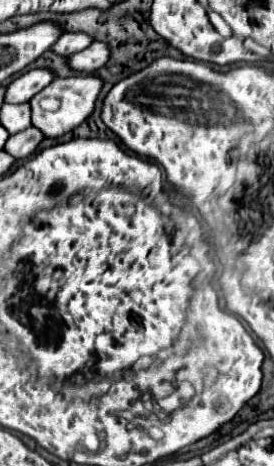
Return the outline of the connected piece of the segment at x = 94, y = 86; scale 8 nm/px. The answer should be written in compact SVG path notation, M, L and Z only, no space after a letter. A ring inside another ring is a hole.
M73 75L73 77L67 77L67 79L53 79L43 91L39 91L29 101L29 105L31 105L31 125L37 127L45 137L61 137L65 133L73 131L77 125L81 125L93 113L99 91L101 91L101 79L97 75ZM49 95L53 95L61 101L61 107L53 113L43 111L39 107L39 101L43 97L49 97Z

